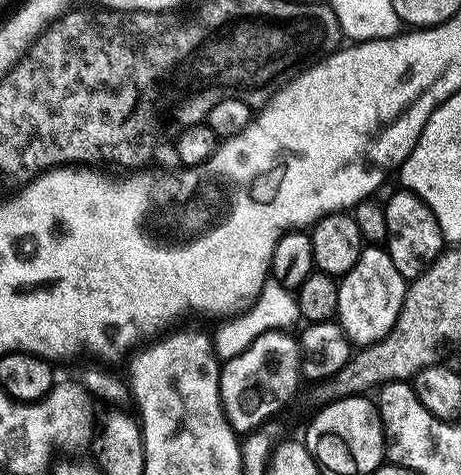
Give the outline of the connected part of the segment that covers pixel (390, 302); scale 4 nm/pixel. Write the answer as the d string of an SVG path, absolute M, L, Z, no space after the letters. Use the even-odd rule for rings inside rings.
M364 245L357 264L353 264L351 271L342 275L339 282L339 313L337 321L344 332L347 333L347 338L351 341L352 347L372 346L374 342L380 342L390 332L403 307L408 285L408 279L403 278L401 272L397 272L397 267L393 265L393 260L383 246Z

